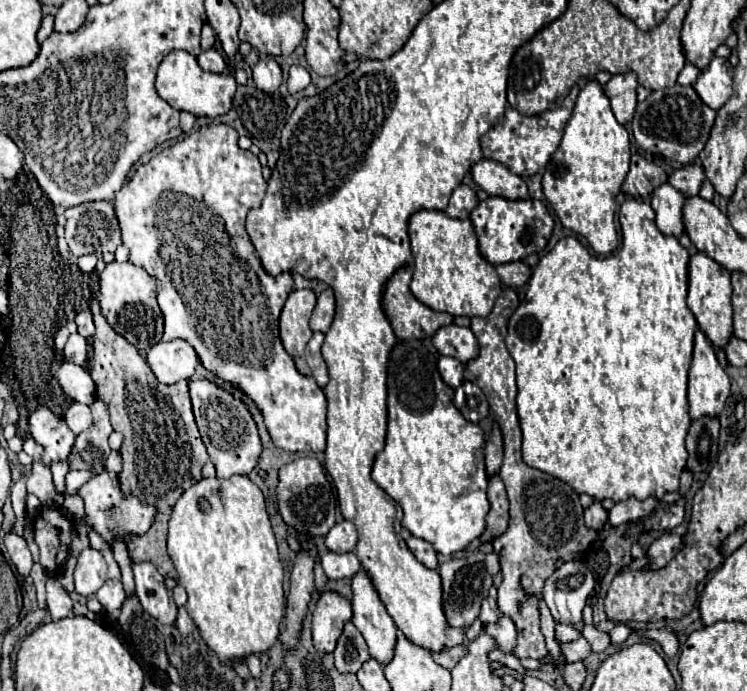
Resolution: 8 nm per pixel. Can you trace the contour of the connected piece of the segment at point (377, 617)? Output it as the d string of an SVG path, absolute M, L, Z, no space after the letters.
M365 570L353 576L353 618L351 622L363 634L369 654L379 664L389 664L393 660L393 650L397 642L397 626L387 614L379 594L375 592Z

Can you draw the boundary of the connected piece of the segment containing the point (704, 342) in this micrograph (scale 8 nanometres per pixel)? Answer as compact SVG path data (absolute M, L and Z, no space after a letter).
M695 332L693 362L688 373L688 404L691 418L701 418L707 414L719 416L731 392L731 382L721 368L715 348L705 332Z

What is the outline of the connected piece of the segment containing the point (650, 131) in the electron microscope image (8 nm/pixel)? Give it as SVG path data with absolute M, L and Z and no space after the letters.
M675 84L673 88L651 92L643 102L637 104L635 116L631 120L631 130L639 148L651 154L661 154L681 164L691 164L709 140L715 116L717 112L703 104L703 100L691 86Z

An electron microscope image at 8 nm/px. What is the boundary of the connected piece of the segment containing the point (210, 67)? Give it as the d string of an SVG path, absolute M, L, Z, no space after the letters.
M213 48L201 52L201 54L197 56L197 62L199 62L199 66L201 66L205 72L221 74L221 72L227 70L227 62L225 62L223 54L217 52L217 50L213 50Z

